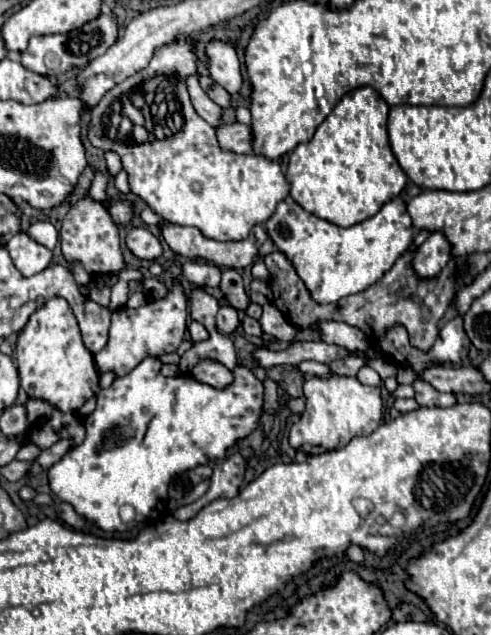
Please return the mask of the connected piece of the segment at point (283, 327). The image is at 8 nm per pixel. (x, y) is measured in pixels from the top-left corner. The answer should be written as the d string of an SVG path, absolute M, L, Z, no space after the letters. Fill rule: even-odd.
M263 307L263 317L259 319L259 323L263 333L269 333L279 341L293 343L297 339L297 329L291 323L287 323L287 319L277 307Z

